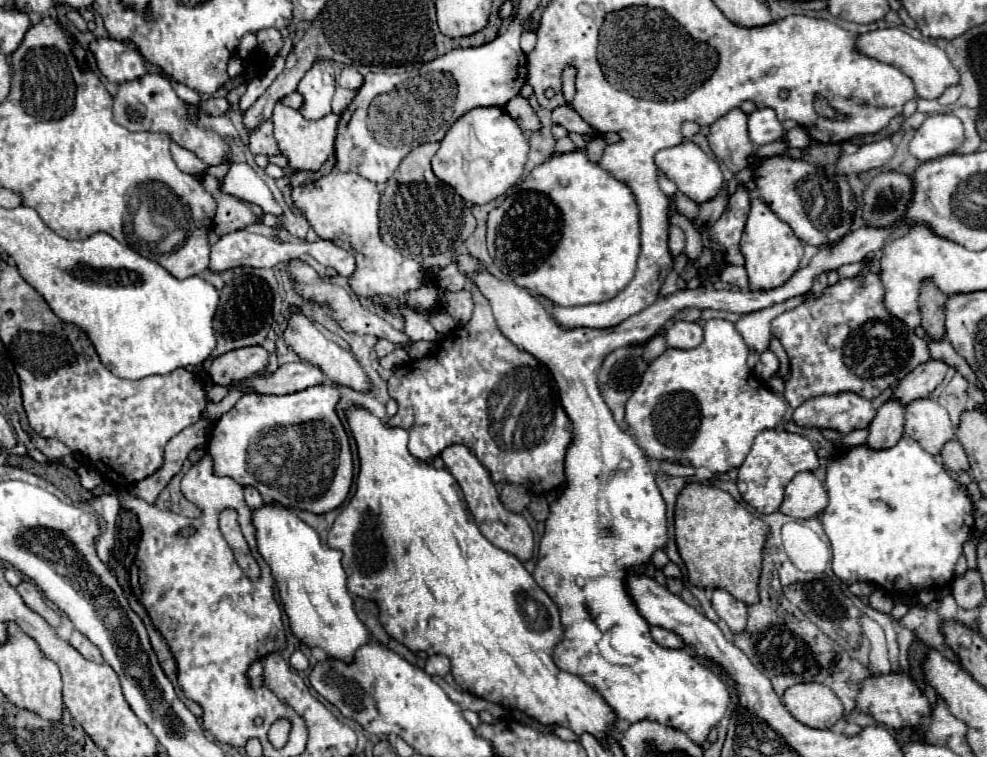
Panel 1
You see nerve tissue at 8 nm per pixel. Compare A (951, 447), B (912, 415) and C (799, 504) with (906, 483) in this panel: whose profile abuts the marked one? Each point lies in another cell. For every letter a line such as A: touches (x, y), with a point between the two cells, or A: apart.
A: touches (949, 471)
B: touches (919, 444)
C: touches (827, 497)

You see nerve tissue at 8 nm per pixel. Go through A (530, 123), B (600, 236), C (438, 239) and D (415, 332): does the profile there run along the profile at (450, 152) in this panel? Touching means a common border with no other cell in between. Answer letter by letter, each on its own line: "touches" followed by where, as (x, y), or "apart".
A: touches (515, 120)
B: touches (510, 189)
C: touches (442, 180)
D: apart

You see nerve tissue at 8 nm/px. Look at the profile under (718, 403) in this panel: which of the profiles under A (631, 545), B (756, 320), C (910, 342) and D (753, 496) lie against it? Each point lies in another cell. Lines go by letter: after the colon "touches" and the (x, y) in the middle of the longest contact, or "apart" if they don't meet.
A: touches (637, 444)
B: touches (741, 336)
C: touches (784, 399)
D: touches (751, 446)

